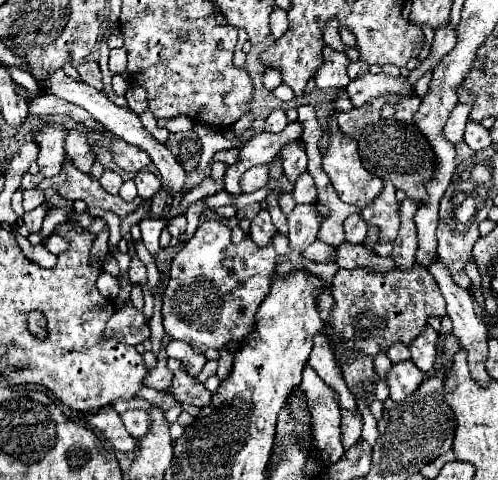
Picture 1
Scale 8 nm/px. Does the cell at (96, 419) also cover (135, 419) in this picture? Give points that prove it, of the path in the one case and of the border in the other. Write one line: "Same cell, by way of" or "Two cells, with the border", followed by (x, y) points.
Two cells, with the border (121, 415), (122, 422), (124, 423), (126, 430), (128, 430), (128, 432), (130, 434), (133, 434), (136, 438), (141, 439)

